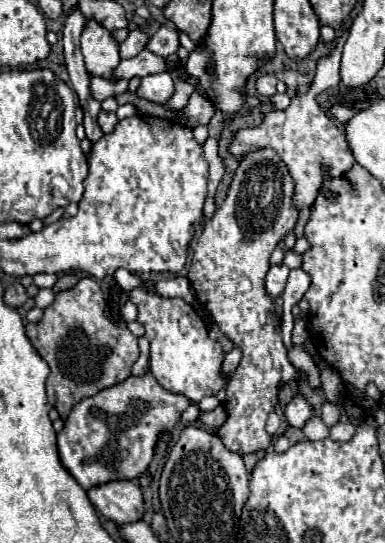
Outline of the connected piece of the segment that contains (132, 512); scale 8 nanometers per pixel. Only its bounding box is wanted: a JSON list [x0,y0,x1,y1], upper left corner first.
[88,481,144,525]

